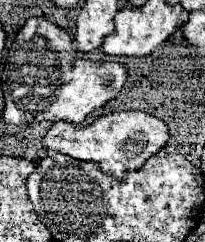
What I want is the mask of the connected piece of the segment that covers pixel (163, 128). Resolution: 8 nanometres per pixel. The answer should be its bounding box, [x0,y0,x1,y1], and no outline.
[43,111,169,179]

